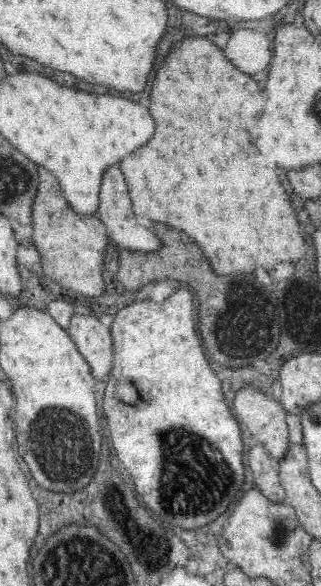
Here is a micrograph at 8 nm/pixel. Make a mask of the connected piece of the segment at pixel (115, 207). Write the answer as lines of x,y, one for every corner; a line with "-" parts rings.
113,165
113,167
110,167
110,171
107,171
105,177
102,178
96,216
106,226
110,239
123,249
132,252
155,252
163,247
162,240
154,232
138,224
120,167
114,167

